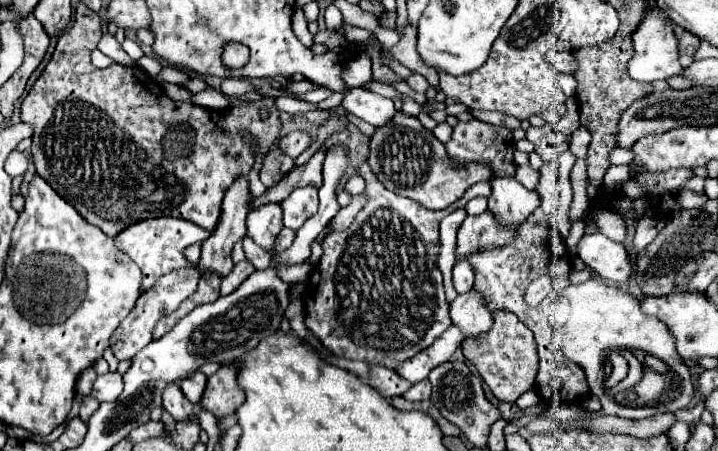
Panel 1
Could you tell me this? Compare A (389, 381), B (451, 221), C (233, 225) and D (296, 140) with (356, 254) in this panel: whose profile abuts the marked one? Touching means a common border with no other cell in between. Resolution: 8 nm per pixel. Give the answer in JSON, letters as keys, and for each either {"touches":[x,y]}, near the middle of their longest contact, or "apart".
{"A":{"touches":[381,366]},"B":{"touches":[440,223]},"C":"apart","D":"apart"}

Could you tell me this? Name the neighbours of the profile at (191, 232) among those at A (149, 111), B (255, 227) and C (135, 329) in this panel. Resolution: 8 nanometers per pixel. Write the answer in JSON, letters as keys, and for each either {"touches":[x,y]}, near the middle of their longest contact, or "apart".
{"A":{"touches":[164,216]},"B":"apart","C":{"touches":[163,276]}}

